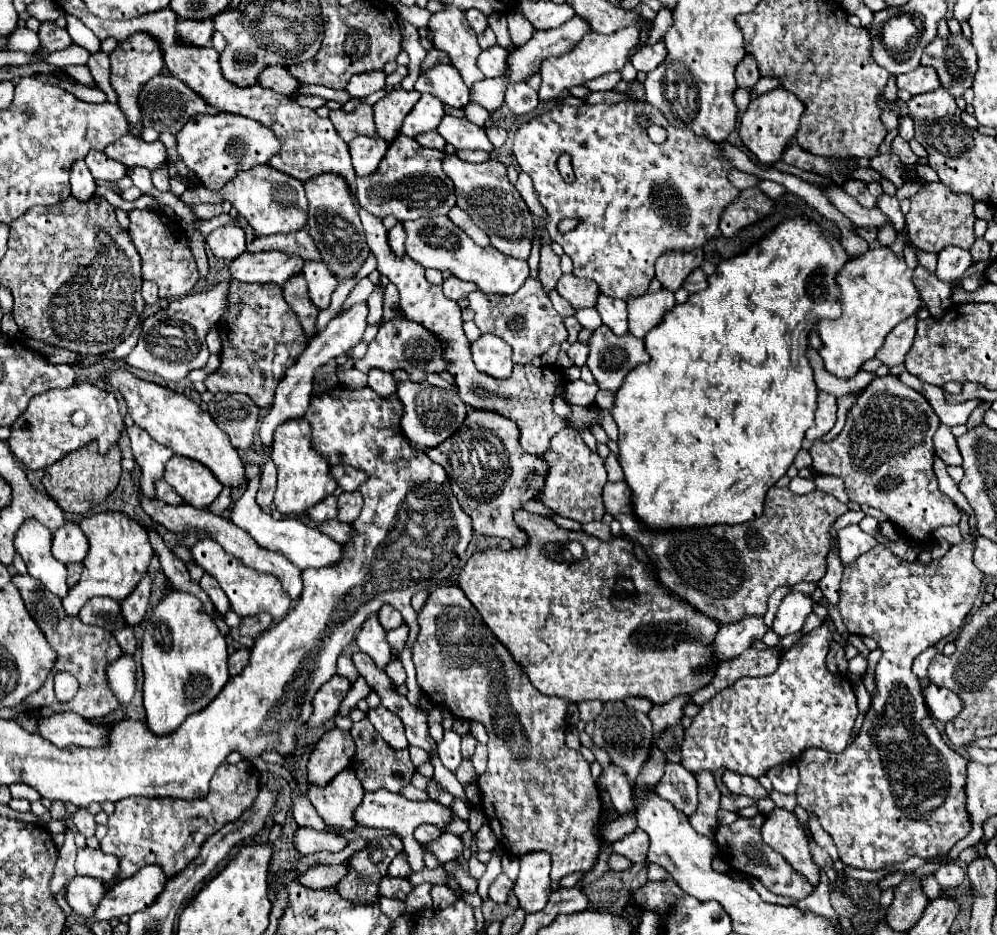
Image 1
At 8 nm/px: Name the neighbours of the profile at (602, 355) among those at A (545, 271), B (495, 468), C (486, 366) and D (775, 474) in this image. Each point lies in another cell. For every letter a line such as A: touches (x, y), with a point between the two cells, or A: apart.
A: apart
B: apart
C: apart
D: touches (635, 366)

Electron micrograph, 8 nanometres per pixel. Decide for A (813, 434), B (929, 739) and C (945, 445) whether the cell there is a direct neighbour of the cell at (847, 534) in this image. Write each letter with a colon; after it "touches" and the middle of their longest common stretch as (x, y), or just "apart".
A: apart
B: touches (859, 556)
C: apart

